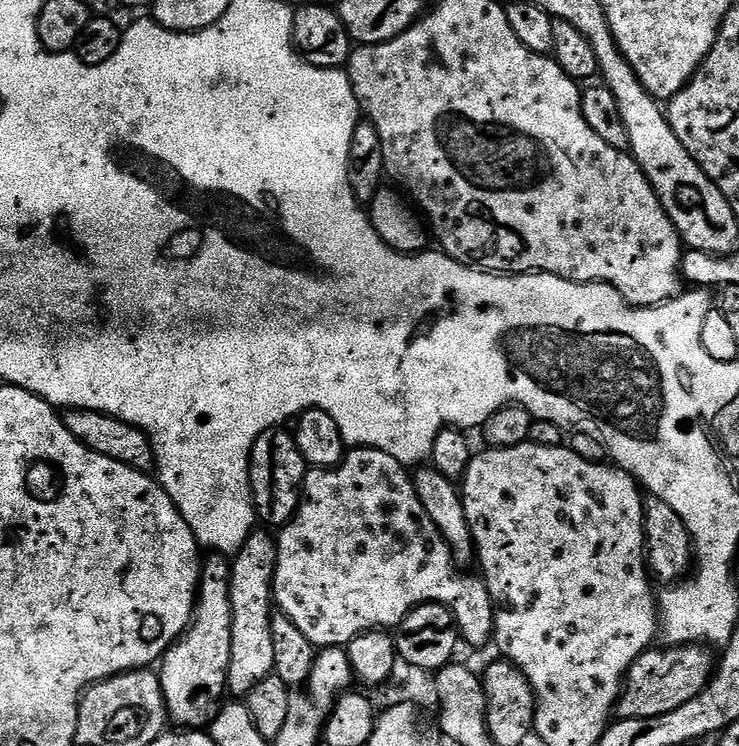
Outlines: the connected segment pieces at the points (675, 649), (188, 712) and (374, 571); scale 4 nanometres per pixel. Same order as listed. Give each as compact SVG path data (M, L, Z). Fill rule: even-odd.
M653 646L643 652L630 666L622 681L620 698L616 701L615 715L621 720L658 718L658 714L670 714L678 706L686 706L690 698L698 698L712 679L714 656L704 646Z
M212 554L203 561L192 623L187 632L170 645L158 668L168 719L180 730L207 729L226 703L232 633L229 575L230 564L223 555Z
M356 446L334 468L309 467L304 478L302 499L296 510L296 515L293 516L292 521L283 525L279 532L280 536L275 537L276 573L272 576L274 604L283 616L290 618L290 622L294 622L294 626L298 626L298 630L302 630L302 634L306 634L306 638L310 638L310 642L316 645L317 649L347 646L355 636L363 632L395 629L406 618L406 614L410 614L420 604L444 604L451 608L452 613L456 615L456 626L460 630L465 645L469 644L472 648L480 648L487 640L489 643L493 639L494 617L488 585L479 575L464 576L468 574L461 574L458 571L456 564L452 561L450 546L442 538L438 526L434 526L430 514L426 514L426 506L422 506L422 502L414 490L409 469L398 463L390 454L377 448Z

